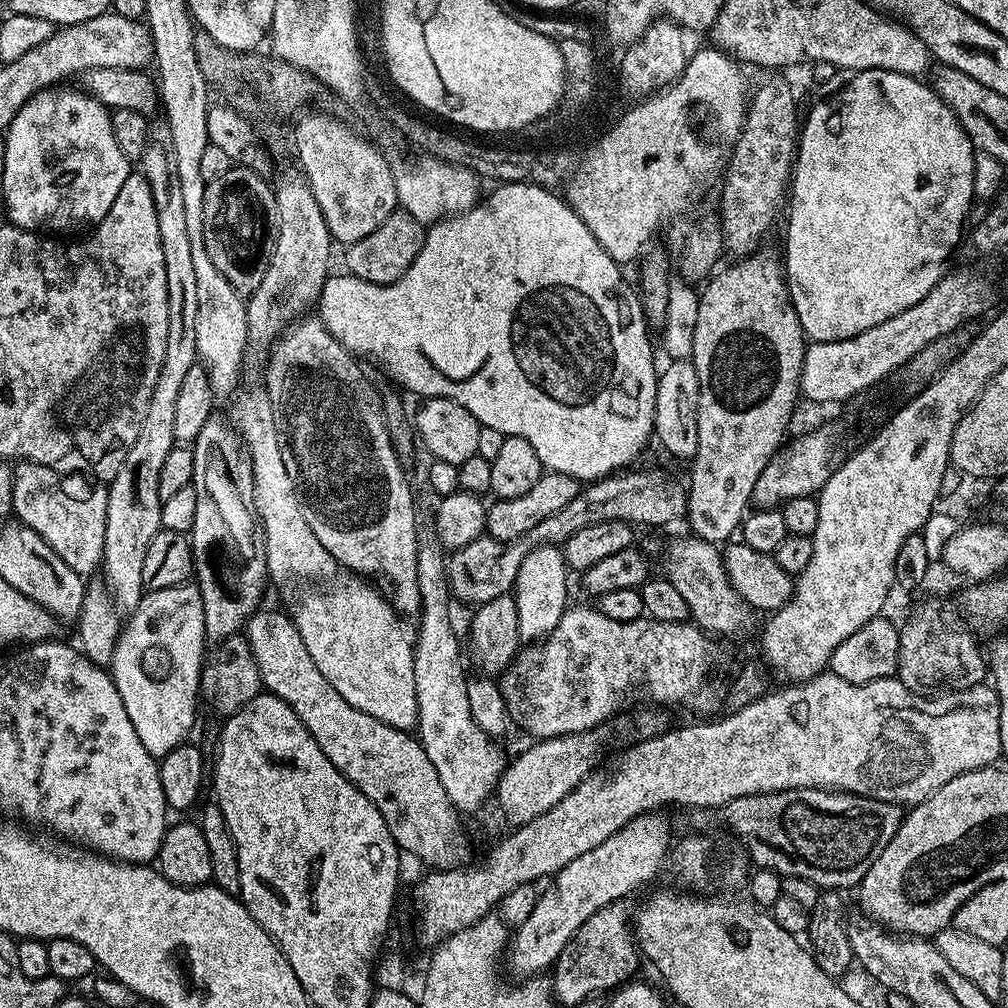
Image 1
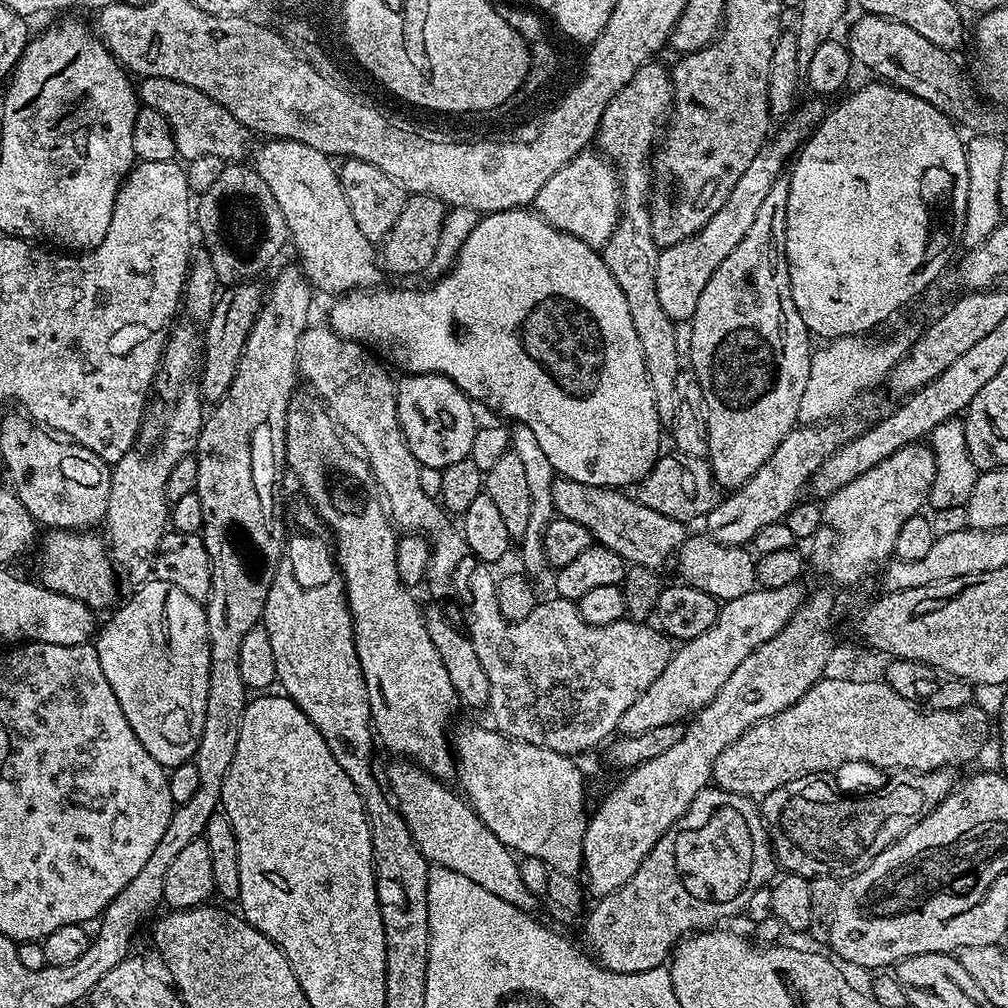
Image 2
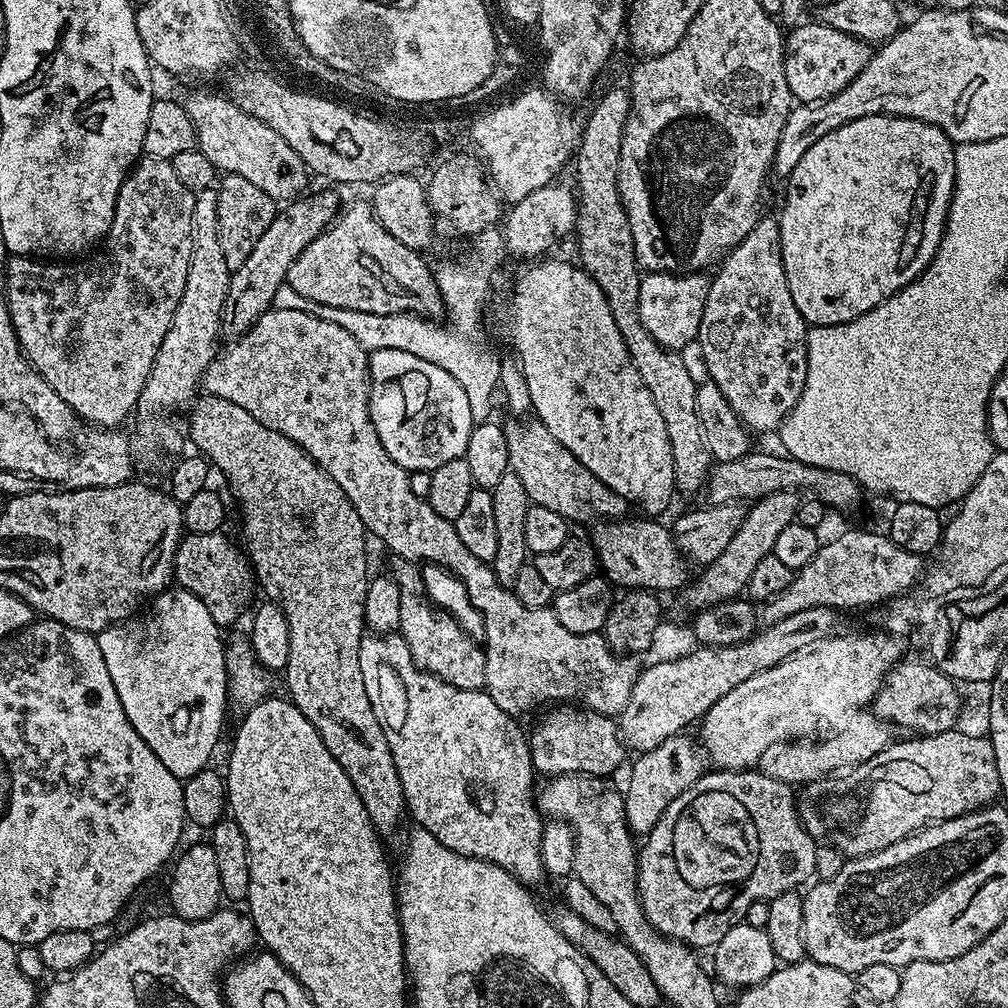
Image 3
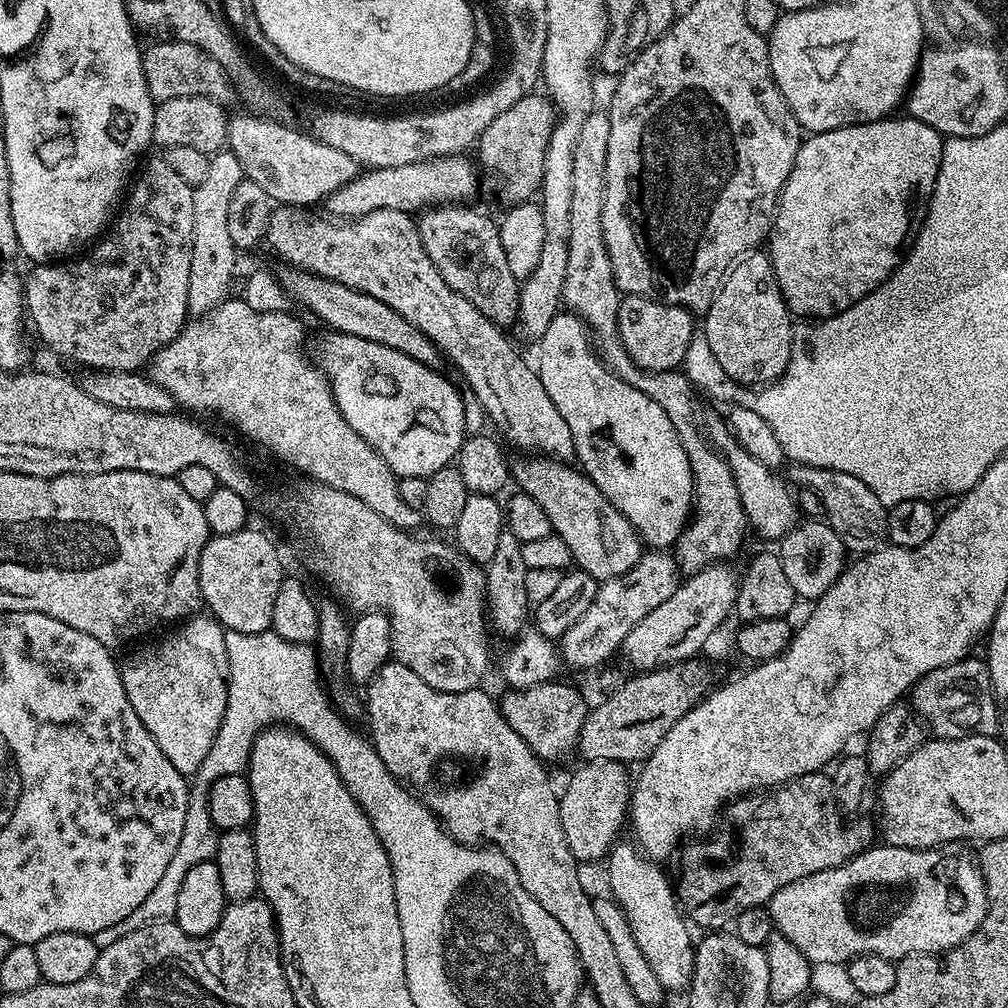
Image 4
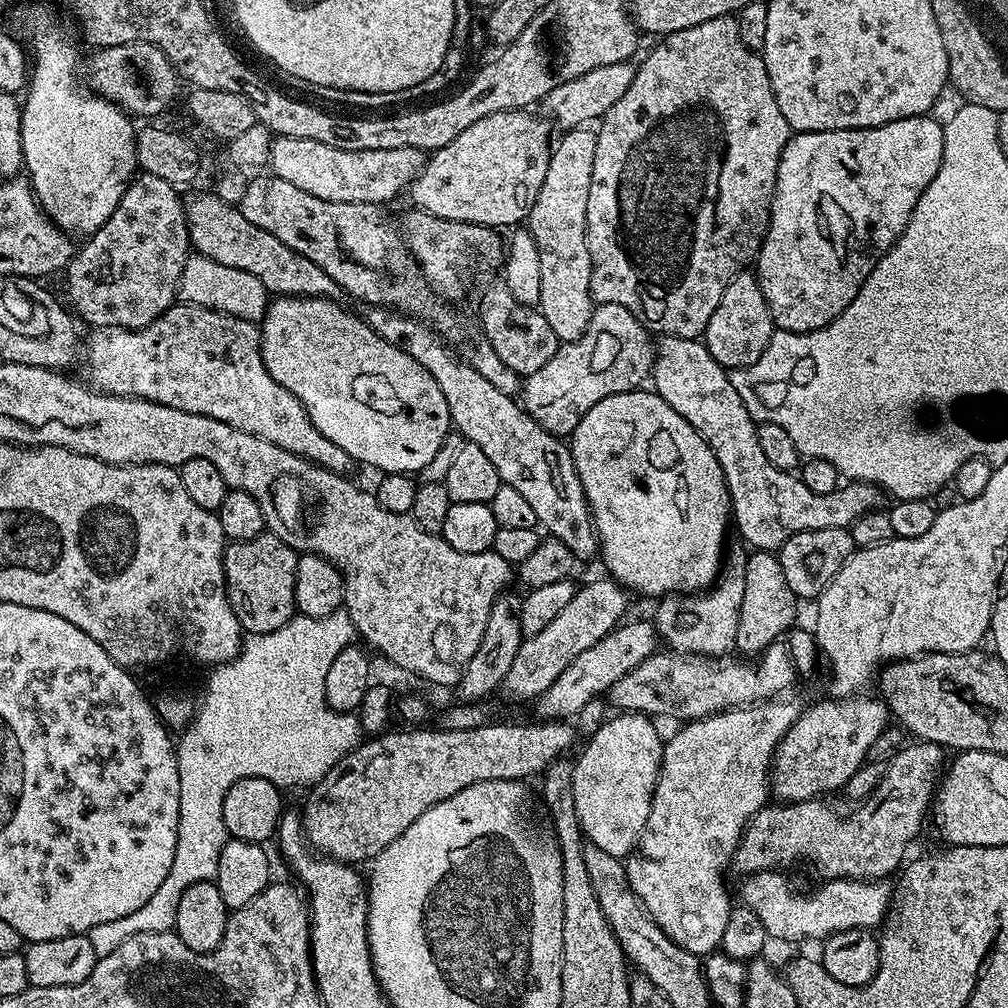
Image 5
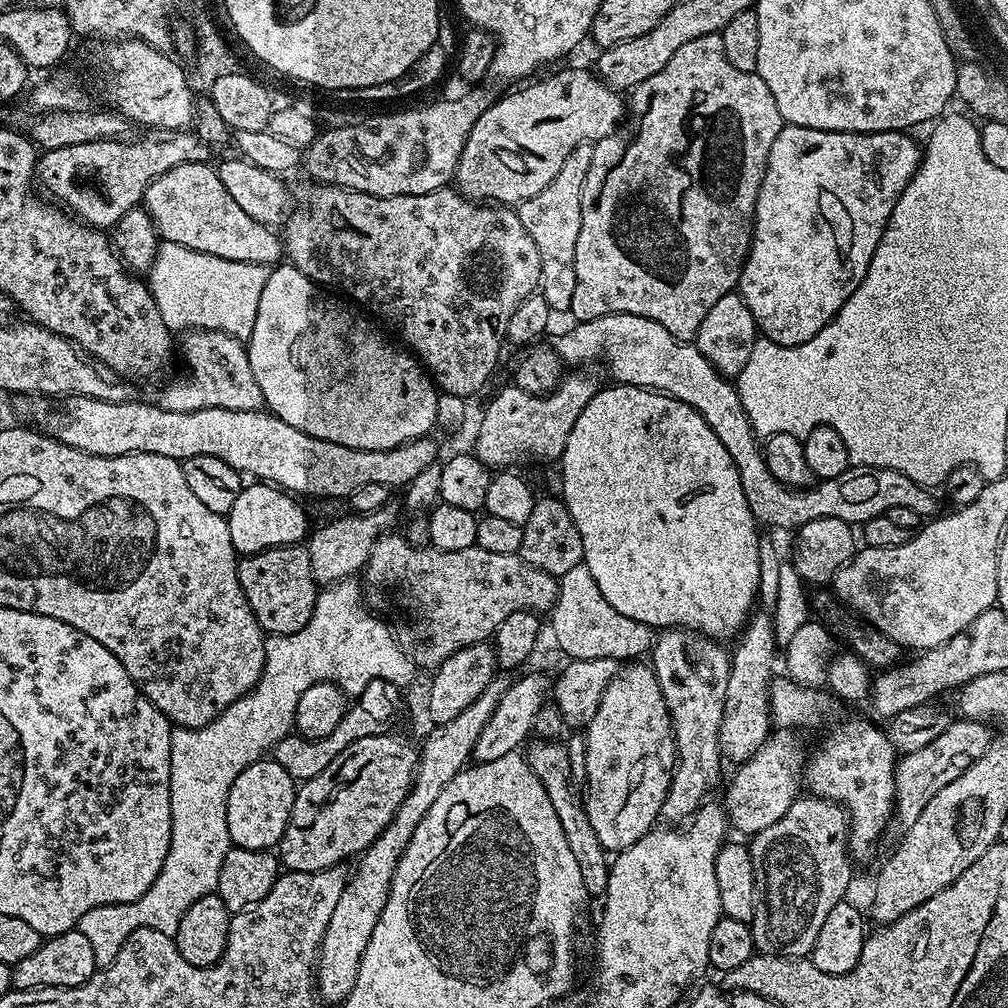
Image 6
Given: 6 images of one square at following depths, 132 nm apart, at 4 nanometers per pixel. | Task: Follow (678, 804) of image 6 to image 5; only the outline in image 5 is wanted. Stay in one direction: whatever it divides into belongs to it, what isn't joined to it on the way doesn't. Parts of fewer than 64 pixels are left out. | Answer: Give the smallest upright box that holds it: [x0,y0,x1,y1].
[654,547,747,656]

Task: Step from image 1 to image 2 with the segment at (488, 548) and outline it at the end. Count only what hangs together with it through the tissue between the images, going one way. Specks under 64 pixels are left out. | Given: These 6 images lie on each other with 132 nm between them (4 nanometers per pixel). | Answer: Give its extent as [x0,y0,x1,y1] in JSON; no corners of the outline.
[635,451,722,522]

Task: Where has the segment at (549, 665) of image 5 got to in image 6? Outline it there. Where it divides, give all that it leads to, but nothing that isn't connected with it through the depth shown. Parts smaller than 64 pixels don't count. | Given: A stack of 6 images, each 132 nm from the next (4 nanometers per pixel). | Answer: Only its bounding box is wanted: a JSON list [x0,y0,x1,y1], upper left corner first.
[316,674,510,1005]

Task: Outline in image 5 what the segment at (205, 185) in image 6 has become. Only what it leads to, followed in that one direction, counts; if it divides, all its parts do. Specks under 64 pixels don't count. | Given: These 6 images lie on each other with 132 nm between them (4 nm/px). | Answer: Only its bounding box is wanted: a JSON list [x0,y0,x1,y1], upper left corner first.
[186,191,341,298]

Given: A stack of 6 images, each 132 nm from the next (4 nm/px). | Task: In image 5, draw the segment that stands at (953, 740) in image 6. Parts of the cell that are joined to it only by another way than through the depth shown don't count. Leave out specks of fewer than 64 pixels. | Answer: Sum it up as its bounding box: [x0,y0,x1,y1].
[734,742,946,881]

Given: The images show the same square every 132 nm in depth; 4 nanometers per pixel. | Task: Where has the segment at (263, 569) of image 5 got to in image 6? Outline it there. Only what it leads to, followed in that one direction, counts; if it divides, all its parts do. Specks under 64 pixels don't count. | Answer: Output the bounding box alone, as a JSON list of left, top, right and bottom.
[238,543,318,636]

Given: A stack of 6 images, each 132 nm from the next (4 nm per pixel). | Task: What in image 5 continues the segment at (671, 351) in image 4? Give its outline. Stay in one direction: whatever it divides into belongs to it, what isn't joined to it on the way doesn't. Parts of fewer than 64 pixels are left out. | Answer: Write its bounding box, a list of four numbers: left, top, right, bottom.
[518,304,656,438]

